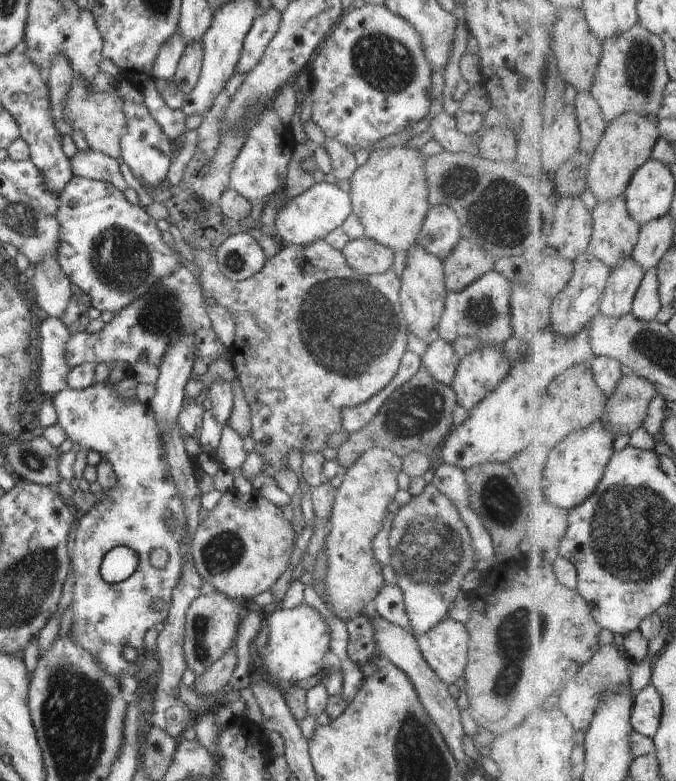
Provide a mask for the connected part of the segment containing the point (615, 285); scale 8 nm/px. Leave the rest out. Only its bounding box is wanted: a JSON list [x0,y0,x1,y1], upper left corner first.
[602,258,646,317]

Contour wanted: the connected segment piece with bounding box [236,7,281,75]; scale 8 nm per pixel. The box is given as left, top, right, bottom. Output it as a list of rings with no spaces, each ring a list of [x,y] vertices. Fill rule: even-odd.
[[[273,7],[256,16],[252,28],[244,38],[236,73],[248,75],[262,59],[268,44],[279,32],[281,14]]]

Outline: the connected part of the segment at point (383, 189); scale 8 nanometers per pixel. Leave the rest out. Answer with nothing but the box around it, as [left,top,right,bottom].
[348,146,430,253]

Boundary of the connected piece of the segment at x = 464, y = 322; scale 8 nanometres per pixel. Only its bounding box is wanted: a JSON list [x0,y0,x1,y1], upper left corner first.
[438,272,513,345]

